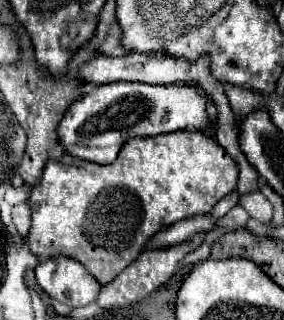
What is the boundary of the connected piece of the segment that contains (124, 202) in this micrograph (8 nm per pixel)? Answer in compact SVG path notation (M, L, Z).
M169 132L169 134L159 134L159 136L151 136L151 138L133 138L129 142L125 142L125 146L121 148L117 160L113 164L107 164L107 166L101 166L101 164L95 164L95 162L85 162L81 158L73 158L69 154L61 156L61 158L51 158L43 170L43 176L39 178L39 182L31 188L31 196L29 196L29 206L31 206L31 212L33 212L33 226L31 226L31 232L27 236L27 246L29 250L39 258L39 260L47 260L47 258L55 258L55 256L69 256L77 262L81 262L87 272L101 284L109 284L127 264L131 264L145 248L147 248L147 242L161 230L169 228L173 222L179 222L179 220L185 220L185 218L191 218L191 216L199 216L199 214L207 214L211 212L211 208L221 200L225 198L229 192L235 190L237 186L237 180L239 180L239 168L237 164L225 154L225 150L213 142L209 136L201 134L201 132Z

